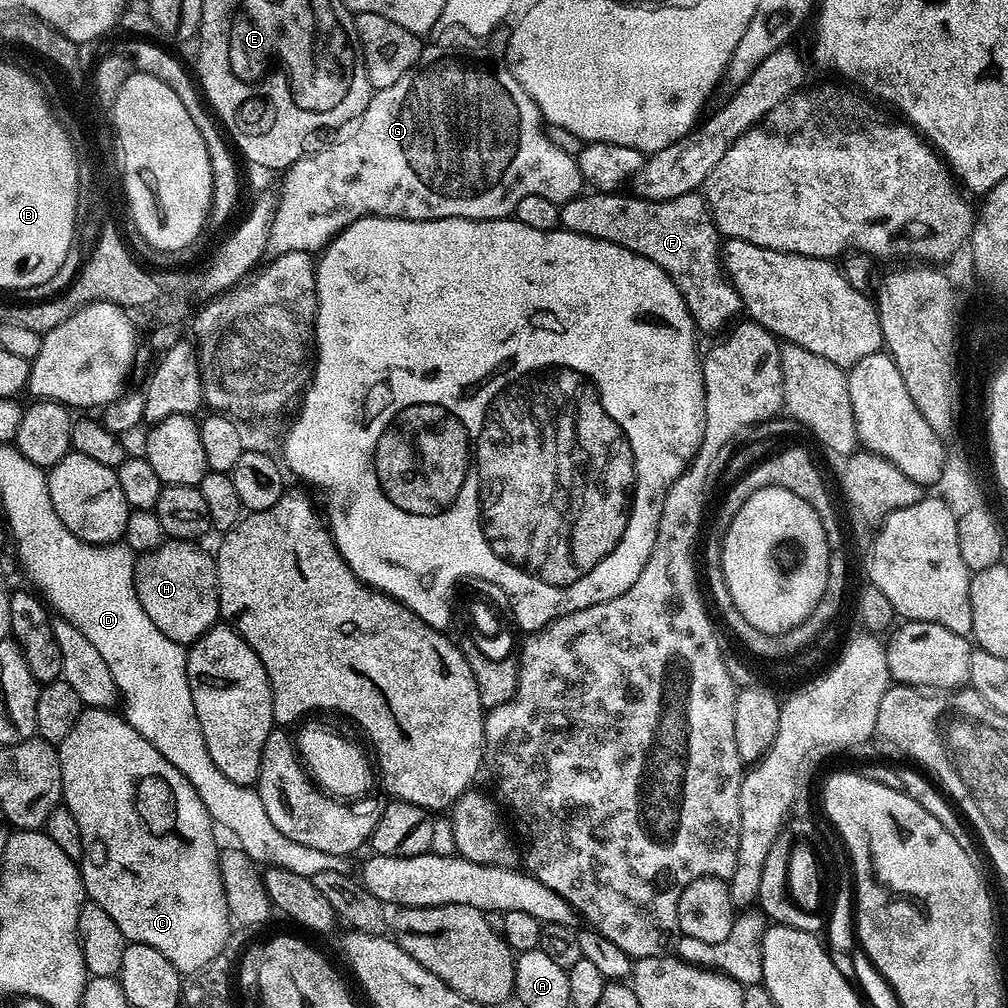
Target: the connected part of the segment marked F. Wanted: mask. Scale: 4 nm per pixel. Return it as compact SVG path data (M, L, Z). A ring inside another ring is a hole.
M599 190L591 194L593 196L587 194L575 196L573 200L567 200L565 204L560 205L560 223L567 231L605 240L611 244L621 244L623 248L642 254L642 258L650 258L650 262L654 262L654 266L661 268L672 279L674 286L678 286L678 294L682 294L690 310L697 333L720 331L723 333L736 320L735 316L741 315L740 295L734 290L722 267L722 252L718 247L716 223L712 221L712 212L699 191L687 192L673 200L645 200L644 197L635 194L620 196L621 194Z

